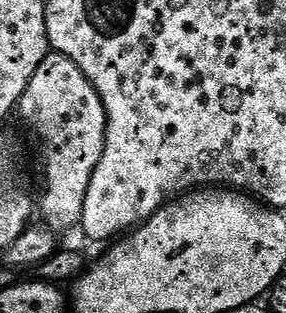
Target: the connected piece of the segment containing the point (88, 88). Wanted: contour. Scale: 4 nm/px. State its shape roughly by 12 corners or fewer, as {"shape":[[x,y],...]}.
{"shape":[[50,51],[21,95],[41,143],[40,219],[81,222],[107,114],[71,58]]}

